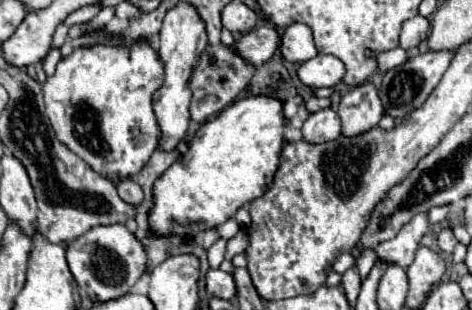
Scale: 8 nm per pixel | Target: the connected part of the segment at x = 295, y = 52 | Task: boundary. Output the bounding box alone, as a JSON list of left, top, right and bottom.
[279,24,317,62]

